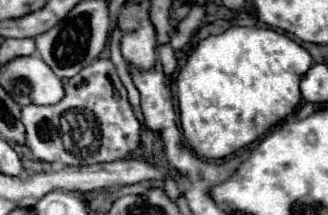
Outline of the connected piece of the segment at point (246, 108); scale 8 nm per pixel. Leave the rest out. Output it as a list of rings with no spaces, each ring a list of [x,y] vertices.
[[[230,27],[228,31],[220,33],[220,35],[210,35],[206,39],[202,39],[194,51],[188,55],[188,61],[186,65],[180,69],[178,77],[176,77],[176,85],[178,85],[178,109],[180,109],[180,125],[182,125],[182,133],[188,141],[188,145],[200,155],[200,157],[206,157],[206,159],[224,159],[232,153],[236,153],[238,149],[258,141],[264,133],[268,133],[274,125],[278,125],[280,121],[284,121],[288,115],[292,115],[298,107],[298,103],[302,101],[300,97],[300,81],[302,77],[306,75],[306,71],[312,67],[312,57],[310,53],[300,47],[296,41],[292,41],[290,37],[282,35],[282,33],[276,33],[272,29],[262,29],[262,27]]]

